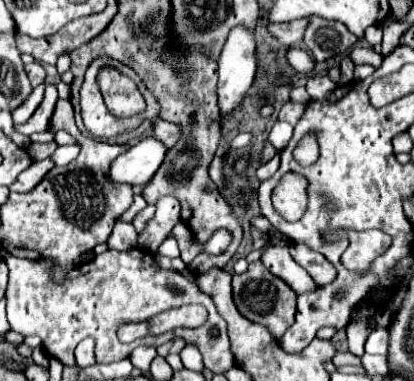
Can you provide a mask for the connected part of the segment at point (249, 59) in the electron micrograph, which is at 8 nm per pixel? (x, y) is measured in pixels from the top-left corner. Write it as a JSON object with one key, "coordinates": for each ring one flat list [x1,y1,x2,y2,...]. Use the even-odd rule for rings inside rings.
{"coordinates":[[242,27,230,31,218,61,218,109,222,117,236,111,256,75,254,35]]}

